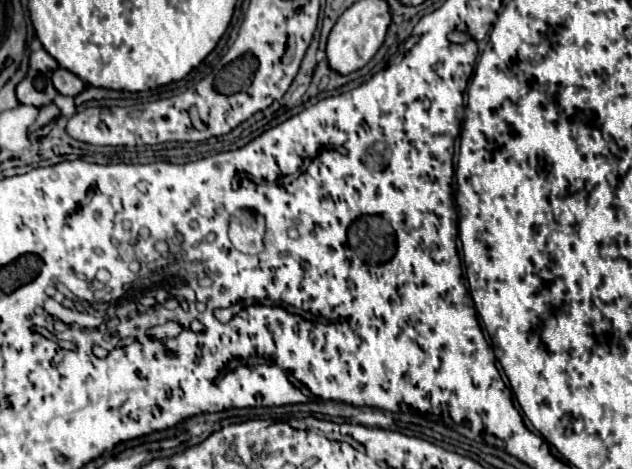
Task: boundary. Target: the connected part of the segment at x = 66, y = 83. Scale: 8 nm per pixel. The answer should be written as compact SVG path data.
M58 68L52 74L52 84L64 96L76 96L76 94L80 94L84 90L84 82L80 78L76 78L76 74L72 74L72 72L64 70L64 68Z

